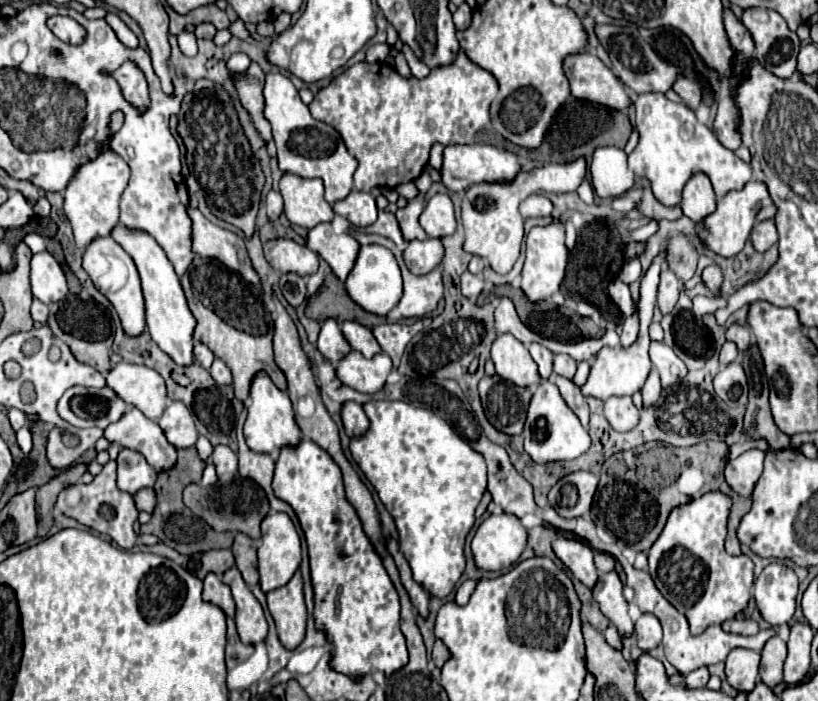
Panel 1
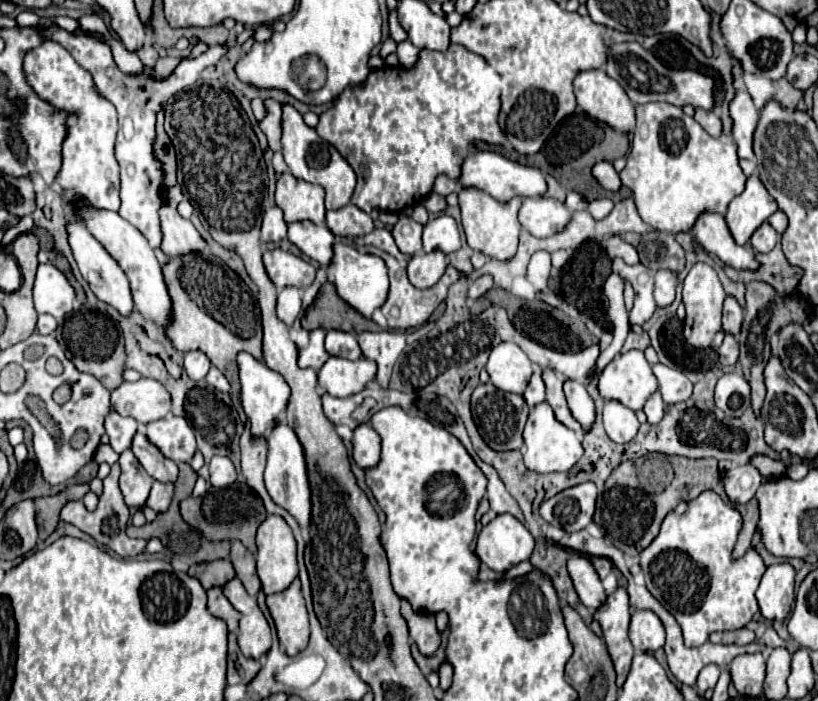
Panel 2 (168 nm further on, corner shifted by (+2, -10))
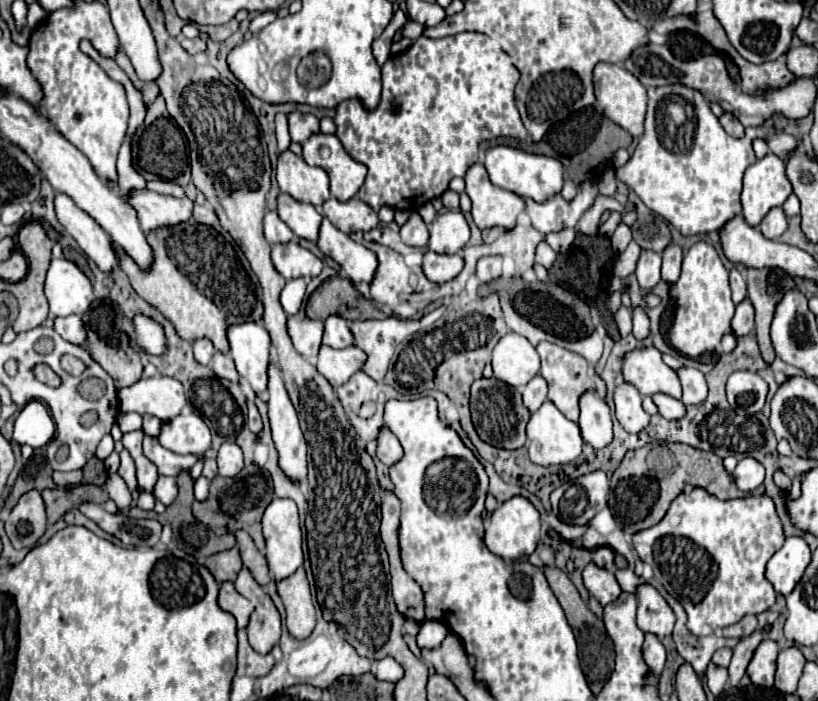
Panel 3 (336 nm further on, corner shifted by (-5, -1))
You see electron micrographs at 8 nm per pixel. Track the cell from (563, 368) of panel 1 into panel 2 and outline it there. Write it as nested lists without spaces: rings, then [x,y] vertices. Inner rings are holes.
[[[566,380],[564,384],[564,394],[568,400],[568,408],[572,412],[572,416],[580,422],[582,430],[588,432],[596,420],[596,410],[594,410],[594,400],[590,398],[590,394],[586,392],[586,386],[580,382],[572,382]]]

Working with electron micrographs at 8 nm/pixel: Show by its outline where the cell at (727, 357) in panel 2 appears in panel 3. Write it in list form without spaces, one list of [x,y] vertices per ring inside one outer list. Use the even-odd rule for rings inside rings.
[[[749,299],[737,305],[735,317],[731,319],[731,331],[735,339],[743,339],[753,331],[753,305]]]

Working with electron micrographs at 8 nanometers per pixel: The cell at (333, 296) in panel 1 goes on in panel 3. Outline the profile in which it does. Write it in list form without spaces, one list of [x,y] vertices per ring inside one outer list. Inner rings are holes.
[[[339,275],[323,281],[307,301],[309,319],[327,319],[331,315],[339,315],[349,321],[387,317],[373,307],[369,299],[361,297],[349,279]]]

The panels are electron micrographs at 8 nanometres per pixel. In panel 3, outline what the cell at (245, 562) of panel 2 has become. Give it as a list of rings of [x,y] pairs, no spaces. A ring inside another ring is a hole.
[[[237,531],[235,537],[237,537],[237,547],[241,551],[243,565],[251,571],[251,575],[255,577],[255,581],[259,585],[267,585],[271,577],[269,577],[269,569],[267,569],[265,555],[255,547],[253,539],[245,531]]]

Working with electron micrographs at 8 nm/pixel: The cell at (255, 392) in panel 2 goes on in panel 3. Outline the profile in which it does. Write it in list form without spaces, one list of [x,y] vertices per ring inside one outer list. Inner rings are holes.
[[[261,323],[233,325],[227,331],[231,343],[231,355],[241,377],[249,381],[253,391],[267,391],[267,369],[271,361],[269,333]]]

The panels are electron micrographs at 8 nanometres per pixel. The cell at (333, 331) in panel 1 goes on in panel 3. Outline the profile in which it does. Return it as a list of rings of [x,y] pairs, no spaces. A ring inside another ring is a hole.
[[[289,317],[287,321],[287,329],[289,335],[293,339],[295,349],[309,361],[315,361],[315,357],[319,355],[319,347],[321,347],[321,339],[323,339],[323,321],[313,321],[313,319],[305,319],[305,321],[297,321],[295,317]]]

